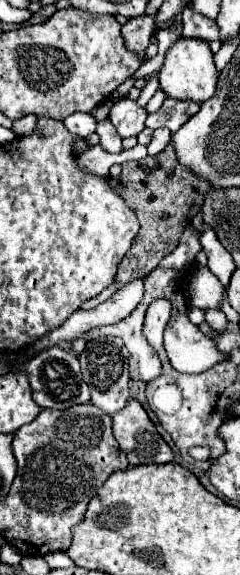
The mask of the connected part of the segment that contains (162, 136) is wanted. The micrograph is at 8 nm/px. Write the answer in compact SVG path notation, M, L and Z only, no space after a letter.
M159 128L153 132L151 142L149 142L149 154L159 154L167 144L169 144L169 138L171 138L171 130L169 128Z

